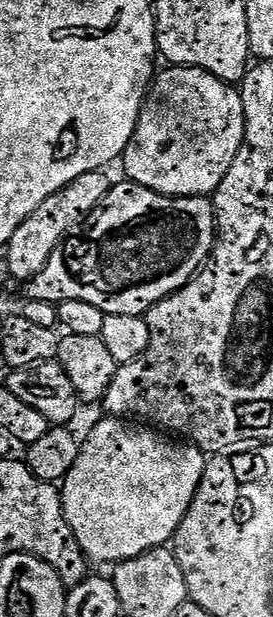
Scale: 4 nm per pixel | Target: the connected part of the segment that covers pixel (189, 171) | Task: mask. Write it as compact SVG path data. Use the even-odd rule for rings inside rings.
M166 66L163 72L161 69L155 75L147 91L138 115L138 125L120 157L120 164L126 167L125 179L150 188L162 196L209 197L218 191L220 182L228 174L245 137L246 119L242 94L235 85L226 83L219 76L213 76L202 68Z

